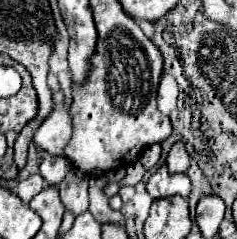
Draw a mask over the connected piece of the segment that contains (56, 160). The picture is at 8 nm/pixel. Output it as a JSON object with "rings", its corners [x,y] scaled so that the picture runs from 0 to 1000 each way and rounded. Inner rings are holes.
{"rings":[[[160,628],[169,644],[169,728],[194,753],[194,770],[245,770],[270,753],[270,728],[295,711],[295,669],[253,644],[194,644],[186,628]]]}

